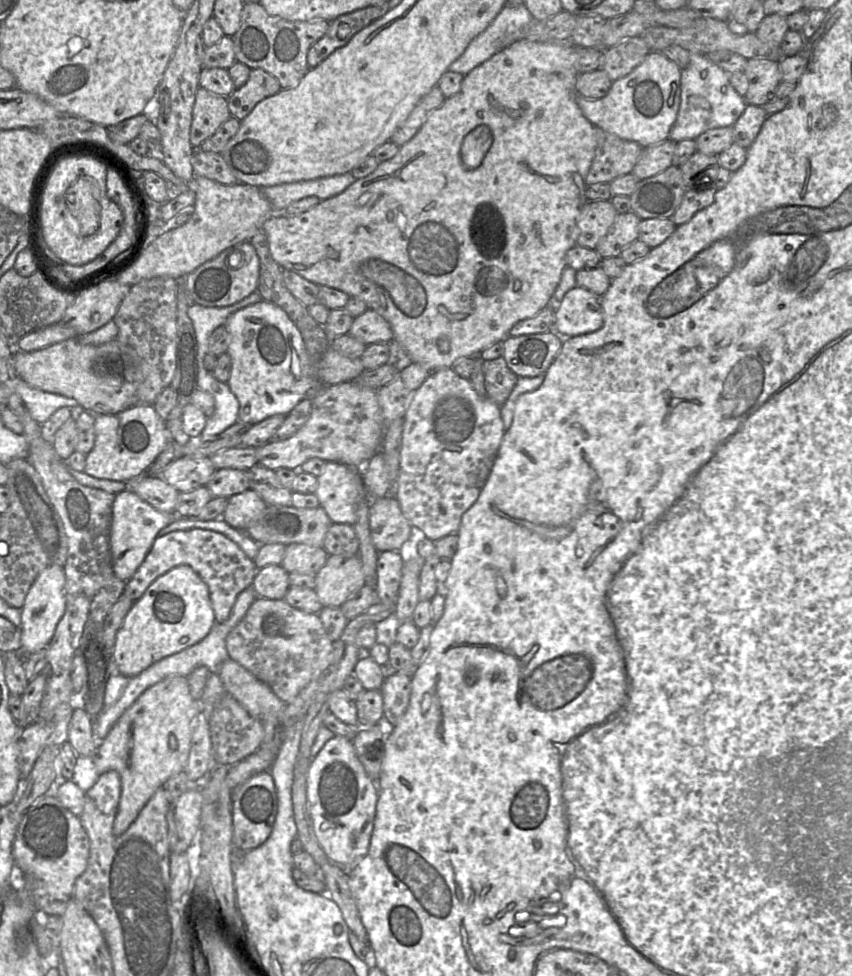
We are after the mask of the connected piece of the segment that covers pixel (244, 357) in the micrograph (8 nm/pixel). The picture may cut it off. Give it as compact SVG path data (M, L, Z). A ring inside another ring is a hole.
M265 300L233 313L225 326L231 336L227 349L231 359L231 371L227 384L239 403L238 421L248 425L257 424L276 415L287 416L316 385L335 385L355 381L365 371L360 358L350 359L330 347L319 362L314 362L306 351L300 331L287 313L279 306ZM294 355L299 360L300 376L294 376L291 372Z

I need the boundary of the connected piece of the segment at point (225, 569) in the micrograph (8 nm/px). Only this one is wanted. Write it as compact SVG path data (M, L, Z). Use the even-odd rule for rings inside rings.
M199 528L173 531L155 539L143 563L126 582L124 595L138 601L158 577L180 565L190 566L208 585L216 623L230 617L237 596L252 585L258 570L236 543L220 533Z

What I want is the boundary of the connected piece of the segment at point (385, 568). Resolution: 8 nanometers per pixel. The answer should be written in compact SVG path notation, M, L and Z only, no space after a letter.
M399 551L379 552L375 583L376 601L397 605L402 567L403 560Z

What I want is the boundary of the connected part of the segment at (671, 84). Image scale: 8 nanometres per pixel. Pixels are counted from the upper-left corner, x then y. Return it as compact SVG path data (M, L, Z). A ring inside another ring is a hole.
M650 51L644 60L628 75L612 82L606 96L600 99L586 99L578 95L576 102L583 115L593 124L621 139L634 141L643 148L658 144L669 138L681 101L681 68L660 51Z

